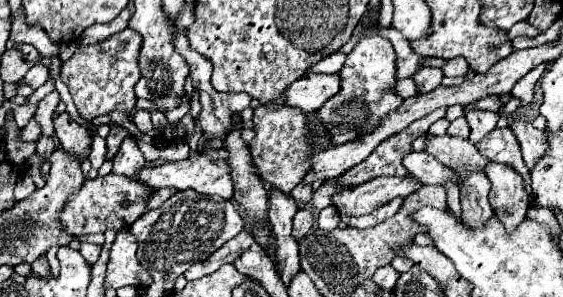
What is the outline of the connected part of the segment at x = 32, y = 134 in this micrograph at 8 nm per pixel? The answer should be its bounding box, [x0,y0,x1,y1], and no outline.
[19,121,41,141]

